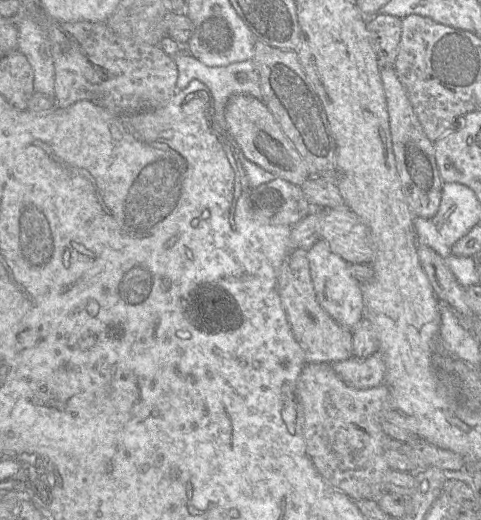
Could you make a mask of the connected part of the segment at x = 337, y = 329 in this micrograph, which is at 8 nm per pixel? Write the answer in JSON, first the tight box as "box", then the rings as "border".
{"box":[276,248,353,363],"border":[[[297,248],[285,256],[277,271],[276,288],[306,363],[335,363],[353,355],[352,330],[333,320],[317,300],[310,275],[308,251]]]}

